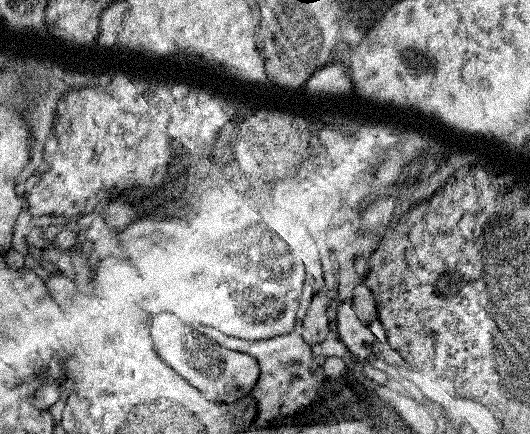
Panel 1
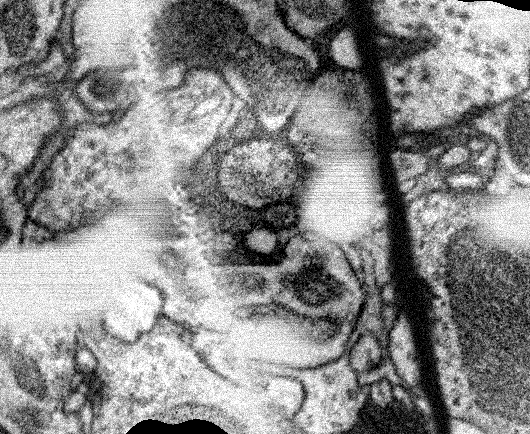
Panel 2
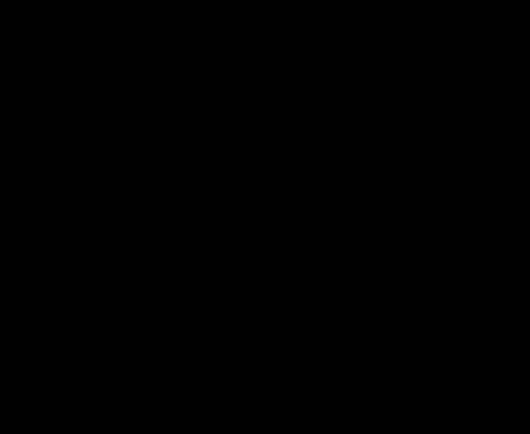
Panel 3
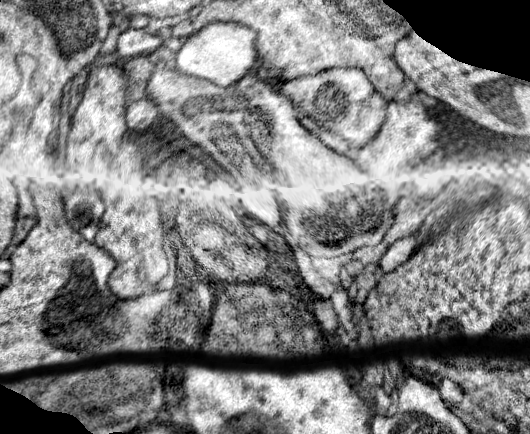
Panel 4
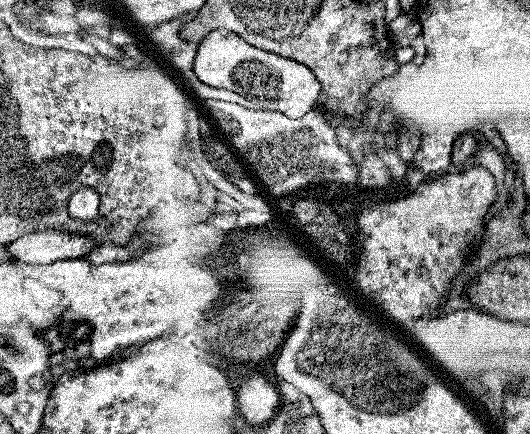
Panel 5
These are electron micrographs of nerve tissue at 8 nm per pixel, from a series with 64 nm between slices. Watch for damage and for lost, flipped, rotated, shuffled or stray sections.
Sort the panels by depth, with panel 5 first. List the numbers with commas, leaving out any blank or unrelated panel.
5, 1, 2, 4

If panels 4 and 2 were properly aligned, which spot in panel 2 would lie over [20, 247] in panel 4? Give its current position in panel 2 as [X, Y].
[73, 24]

